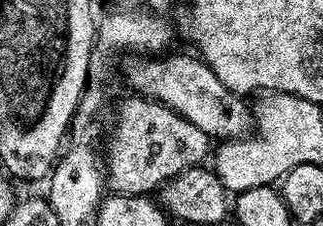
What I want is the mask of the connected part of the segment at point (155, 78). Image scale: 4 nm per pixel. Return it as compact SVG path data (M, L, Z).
M185 53L169 56L133 55L126 60L129 62L125 65L125 81L134 94L174 109L211 139L240 139L254 132L255 113L250 106L249 109L245 106L246 98L223 87L219 75L215 75L200 56L188 57Z

